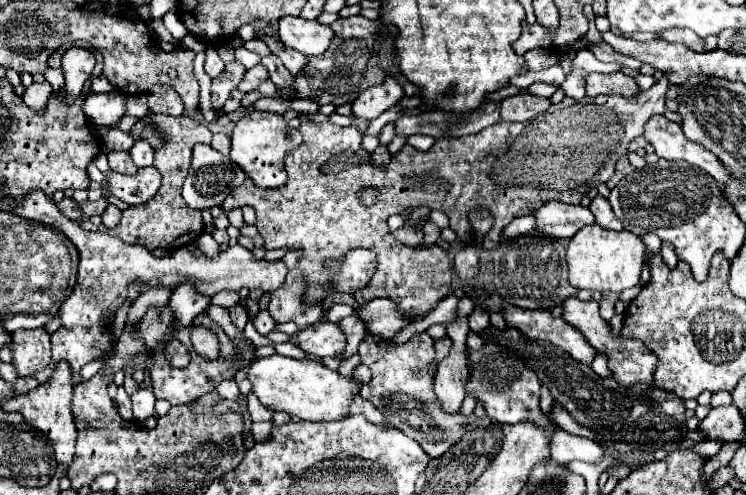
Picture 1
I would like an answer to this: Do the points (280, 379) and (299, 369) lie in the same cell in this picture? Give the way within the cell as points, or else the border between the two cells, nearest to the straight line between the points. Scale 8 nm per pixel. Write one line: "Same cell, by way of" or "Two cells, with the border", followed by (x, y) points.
Same cell, by way of (283, 373)

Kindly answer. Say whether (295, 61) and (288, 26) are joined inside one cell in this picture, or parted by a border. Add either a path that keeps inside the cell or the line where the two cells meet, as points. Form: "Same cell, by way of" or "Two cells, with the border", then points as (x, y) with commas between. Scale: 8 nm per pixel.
Two cells, with the border (276, 40), (284, 44), (284, 46), (293, 48), (309, 57)

